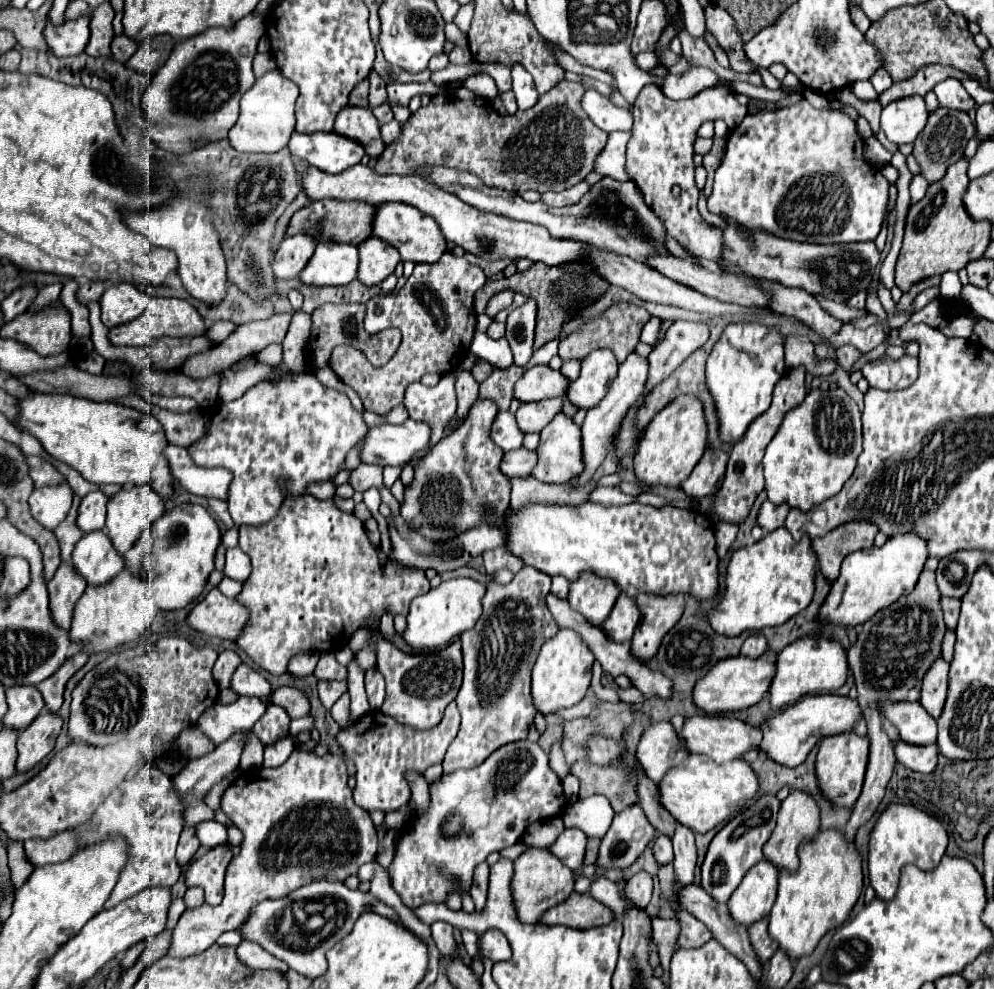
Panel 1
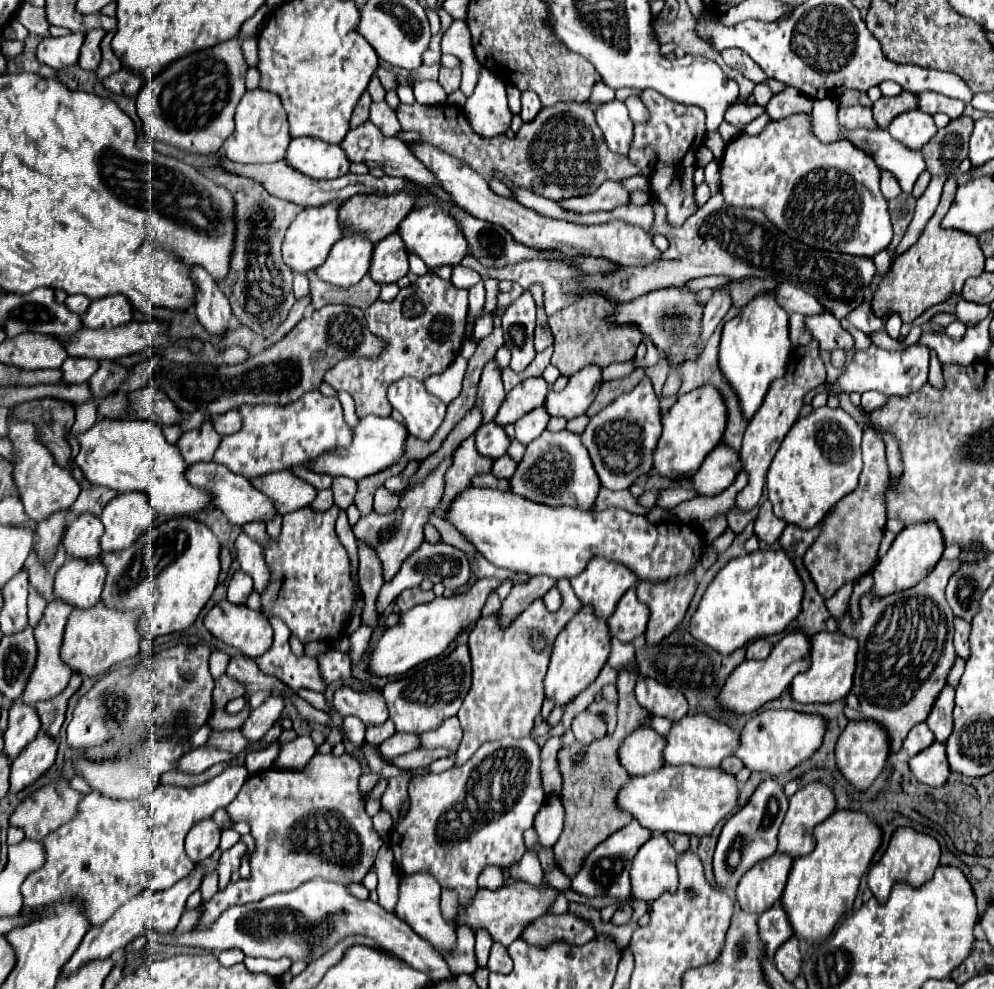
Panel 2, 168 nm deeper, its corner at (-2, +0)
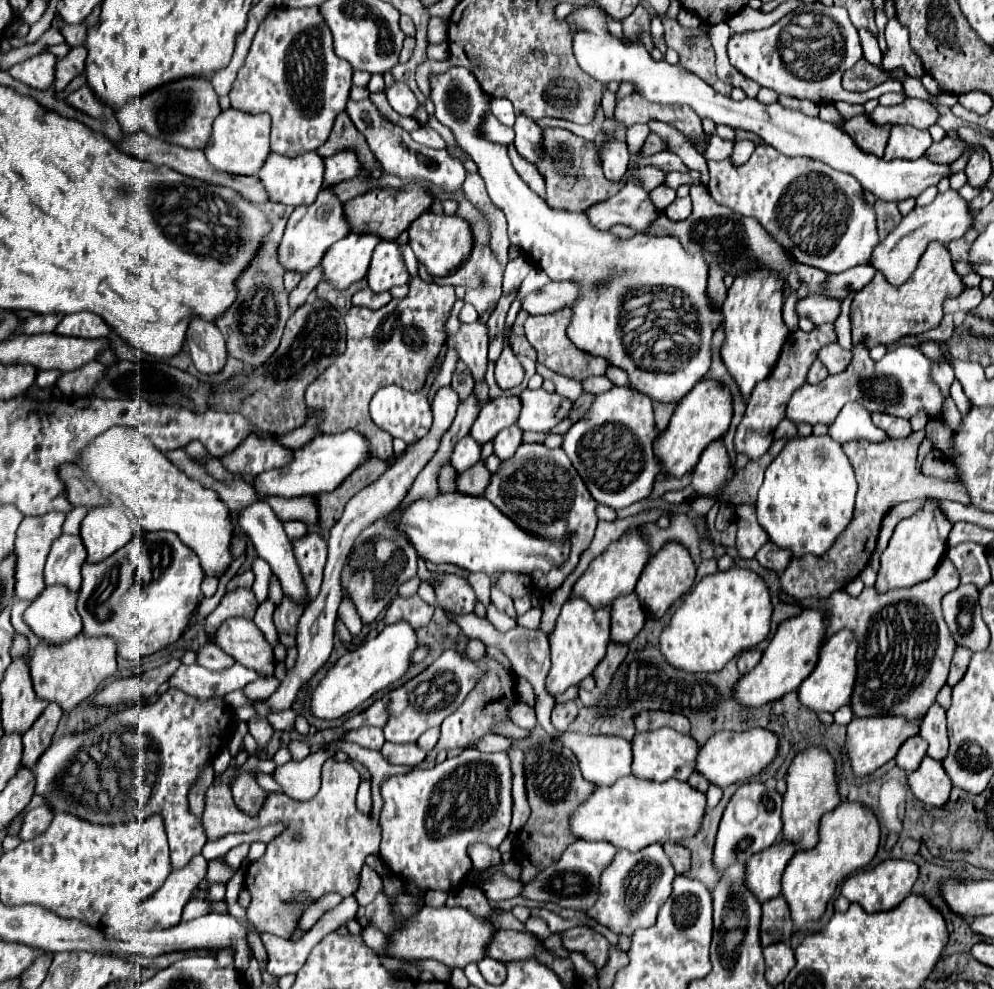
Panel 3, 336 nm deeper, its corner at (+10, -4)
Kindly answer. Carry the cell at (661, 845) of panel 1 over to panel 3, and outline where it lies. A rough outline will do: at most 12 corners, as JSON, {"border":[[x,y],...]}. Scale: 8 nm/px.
{"border":[[661,843],[623,849],[587,915],[631,935],[651,927],[675,871]]}

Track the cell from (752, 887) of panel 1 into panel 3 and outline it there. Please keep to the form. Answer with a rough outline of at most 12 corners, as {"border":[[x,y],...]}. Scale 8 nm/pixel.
{"border":[[785,843],[753,855],[745,887],[759,903],[781,893],[797,849]]}

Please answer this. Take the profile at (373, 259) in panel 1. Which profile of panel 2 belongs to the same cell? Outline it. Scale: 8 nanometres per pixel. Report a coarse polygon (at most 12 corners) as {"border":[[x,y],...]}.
{"border":[[393,233],[373,251],[369,275],[397,283],[409,273],[403,239]]}

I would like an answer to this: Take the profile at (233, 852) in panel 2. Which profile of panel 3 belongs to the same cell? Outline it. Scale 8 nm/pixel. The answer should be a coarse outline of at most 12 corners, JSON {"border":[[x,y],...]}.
{"border":[[247,843],[233,847],[223,857],[225,865],[239,869],[247,857]]}

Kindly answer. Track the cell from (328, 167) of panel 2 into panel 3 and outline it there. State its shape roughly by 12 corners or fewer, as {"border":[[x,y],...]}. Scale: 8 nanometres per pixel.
{"border":[[271,153],[259,171],[271,201],[313,203],[325,161]]}

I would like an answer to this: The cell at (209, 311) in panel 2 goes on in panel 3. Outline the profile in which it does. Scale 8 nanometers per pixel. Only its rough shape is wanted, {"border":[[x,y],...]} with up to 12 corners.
{"border":[[193,315],[185,343],[201,373],[217,373],[227,359],[213,321]]}

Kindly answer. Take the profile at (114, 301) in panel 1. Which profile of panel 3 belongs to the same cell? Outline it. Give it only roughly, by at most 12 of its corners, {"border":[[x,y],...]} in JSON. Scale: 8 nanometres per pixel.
{"border":[[89,311],[65,315],[61,335],[107,337],[109,325]]}

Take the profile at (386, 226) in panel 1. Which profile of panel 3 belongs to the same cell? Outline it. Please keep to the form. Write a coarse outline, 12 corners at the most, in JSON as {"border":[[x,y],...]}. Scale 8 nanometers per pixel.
{"border":[[425,211],[409,225],[409,247],[433,277],[467,261],[469,223]]}

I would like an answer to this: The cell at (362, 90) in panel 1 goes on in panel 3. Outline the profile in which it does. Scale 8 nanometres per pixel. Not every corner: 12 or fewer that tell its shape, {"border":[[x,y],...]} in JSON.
{"border":[[343,111],[335,127],[317,149],[329,157],[339,149],[355,149],[369,171],[381,169],[365,137]]}

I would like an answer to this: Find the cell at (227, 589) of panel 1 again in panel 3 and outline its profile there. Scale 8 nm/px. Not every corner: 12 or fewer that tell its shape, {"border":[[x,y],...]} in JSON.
{"border":[[181,665],[169,685],[197,699],[223,697],[265,679],[253,669]]}

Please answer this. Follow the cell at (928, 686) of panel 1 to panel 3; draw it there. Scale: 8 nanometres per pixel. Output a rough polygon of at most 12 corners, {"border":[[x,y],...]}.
{"border":[[935,703],[919,725],[927,755],[947,755],[945,709]]}

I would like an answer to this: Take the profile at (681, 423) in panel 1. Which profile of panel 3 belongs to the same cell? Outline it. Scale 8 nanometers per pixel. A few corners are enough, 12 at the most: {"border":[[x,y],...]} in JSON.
{"border":[[699,381],[653,441],[663,471],[683,477],[725,435],[731,393]]}

